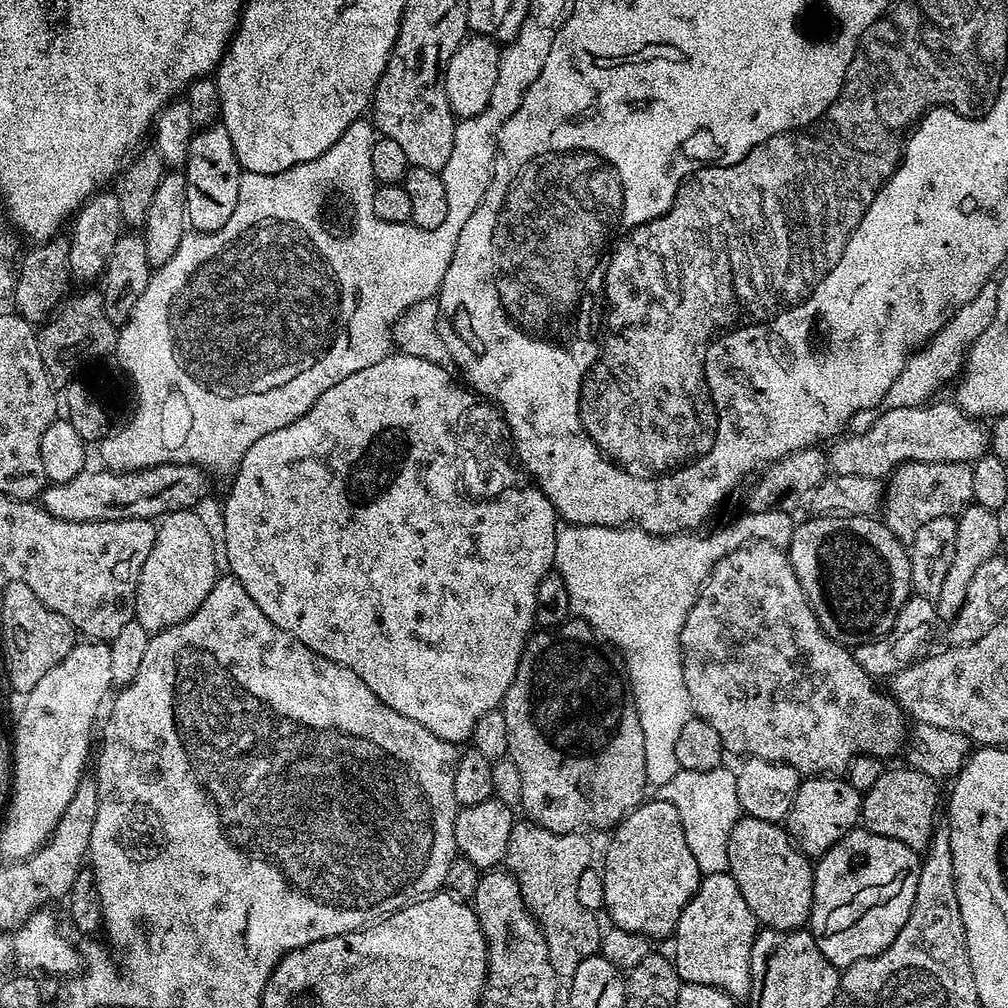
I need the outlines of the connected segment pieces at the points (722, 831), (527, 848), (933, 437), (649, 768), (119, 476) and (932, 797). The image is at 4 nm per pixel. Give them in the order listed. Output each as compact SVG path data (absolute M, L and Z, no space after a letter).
M721 766L709 772L689 772L686 779L692 784L700 784L701 796L692 800L686 808L686 831L690 854L698 862L701 873L718 874L728 871L728 843L730 830L739 822L742 809L739 804L736 772L728 766Z
M520 818L512 825L510 842L506 846L506 854L502 864L512 873L518 882L522 898L526 902L528 911L540 926L540 930L548 943L550 966L554 966L557 977L571 978L574 970L582 966L586 958L597 955L600 946L602 924L599 924L597 913L588 912L582 902L578 902L578 878L582 870L586 870L592 863L592 844L587 840L583 831L551 832L541 826L533 824L527 818Z
M929 402L927 404L919 404L918 406L910 406L909 408L884 408L883 411L873 419L870 430L865 432L857 432L855 434L844 434L839 437L831 445L832 449L827 449L826 455L831 468L831 471L836 474L858 474L859 476L869 476L878 481L883 481L885 478L891 476L892 471L900 464L907 464L908 462L962 462L963 464L974 462L980 456L985 455L986 449L990 444L990 436L984 428L979 419L966 416L960 411L959 407L955 403L949 402L949 404L936 404L937 402Z
M779 507L764 508L759 510L753 516L740 516L736 520L736 524L732 524L729 528L724 528L721 532L716 532L713 536L696 536L700 534L673 534L670 536L656 536L652 532L647 532L635 526L602 526L601 524L568 524L561 527L556 534L556 559L554 568L563 578L566 586L566 593L569 594L569 606L571 615L578 620L585 620L601 641L607 642L615 651L624 657L624 670L628 678L628 686L632 689L632 701L636 707L638 714L638 722L642 726L642 738L644 739L644 749L646 750L646 778L649 785L654 789L660 788L663 784L668 784L675 778L676 772L681 771L678 762L678 754L676 753L676 743L678 742L678 734L682 734L682 726L686 726L686 722L690 718L692 712L692 703L686 694L686 678L684 677L684 667L682 666L682 654L680 653L680 635L682 634L682 626L686 622L686 614L690 614L690 606L694 606L694 602L698 598L698 594L702 590L704 583L708 581L708 576L714 570L716 563L726 554L730 554L734 550L738 550L744 544L751 544L753 540L765 540L774 546L787 549L788 543L792 541L792 529L794 520L780 513Z
M155 464L149 468L138 468L135 472L82 471L70 478L70 482L49 483L42 493L42 506L54 514L54 518L78 522L155 521L169 512L195 509L196 503L208 492L207 474L198 464Z
M899 766L900 768L889 767L882 774L882 778L878 778L878 782L874 782L874 786L870 786L870 790L863 793L860 801L860 818L863 827L874 834L882 834L882 838L894 838L894 842L902 842L906 846L913 848L915 852L923 853L928 847L928 843L932 840L932 833L938 827L936 821L936 807L941 807L942 800L936 797L937 781L931 780L926 774L922 774L918 770L907 766Z

